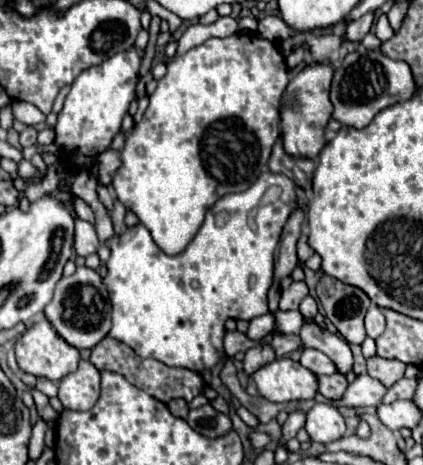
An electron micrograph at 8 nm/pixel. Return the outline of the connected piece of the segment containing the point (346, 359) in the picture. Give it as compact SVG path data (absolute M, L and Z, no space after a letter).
M304 324L300 336L302 334L312 334L312 348L324 352L336 364L340 374L352 372L354 358L352 358L352 350L346 340L342 340L340 336L328 332L326 328L320 328L316 324Z

